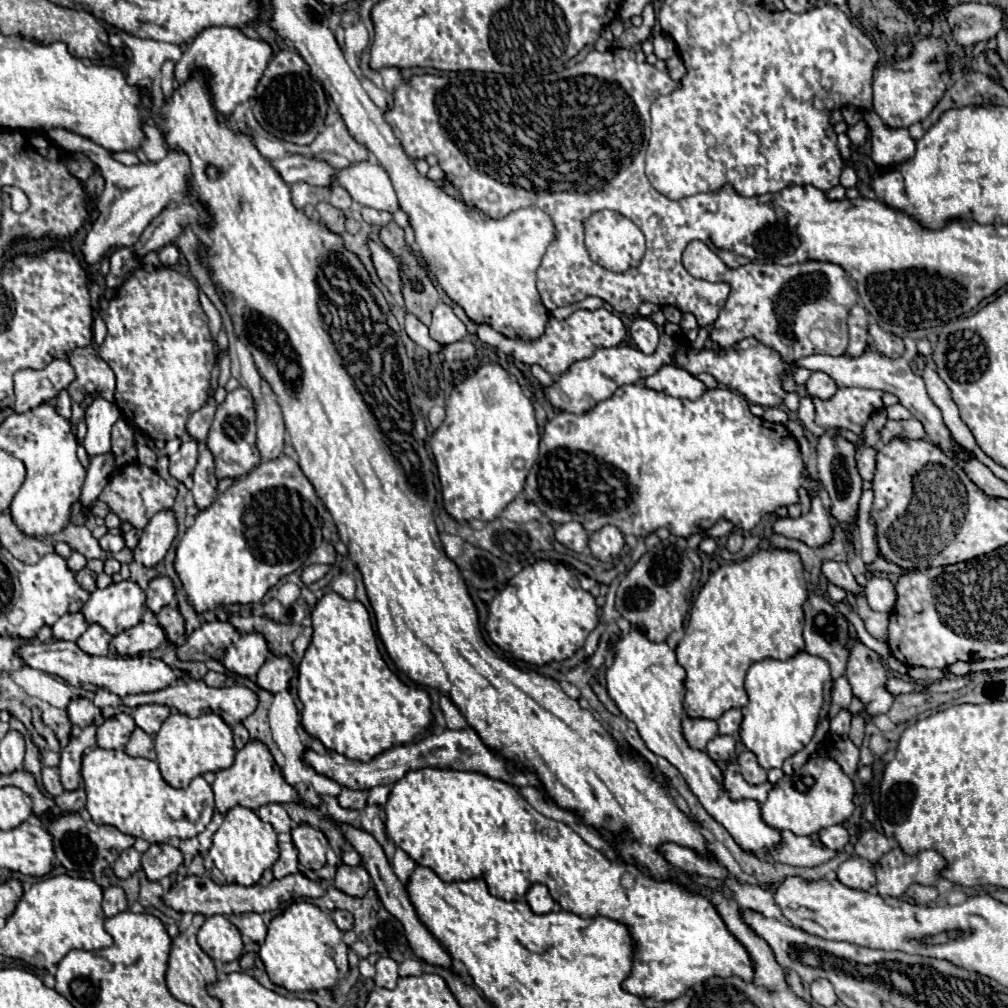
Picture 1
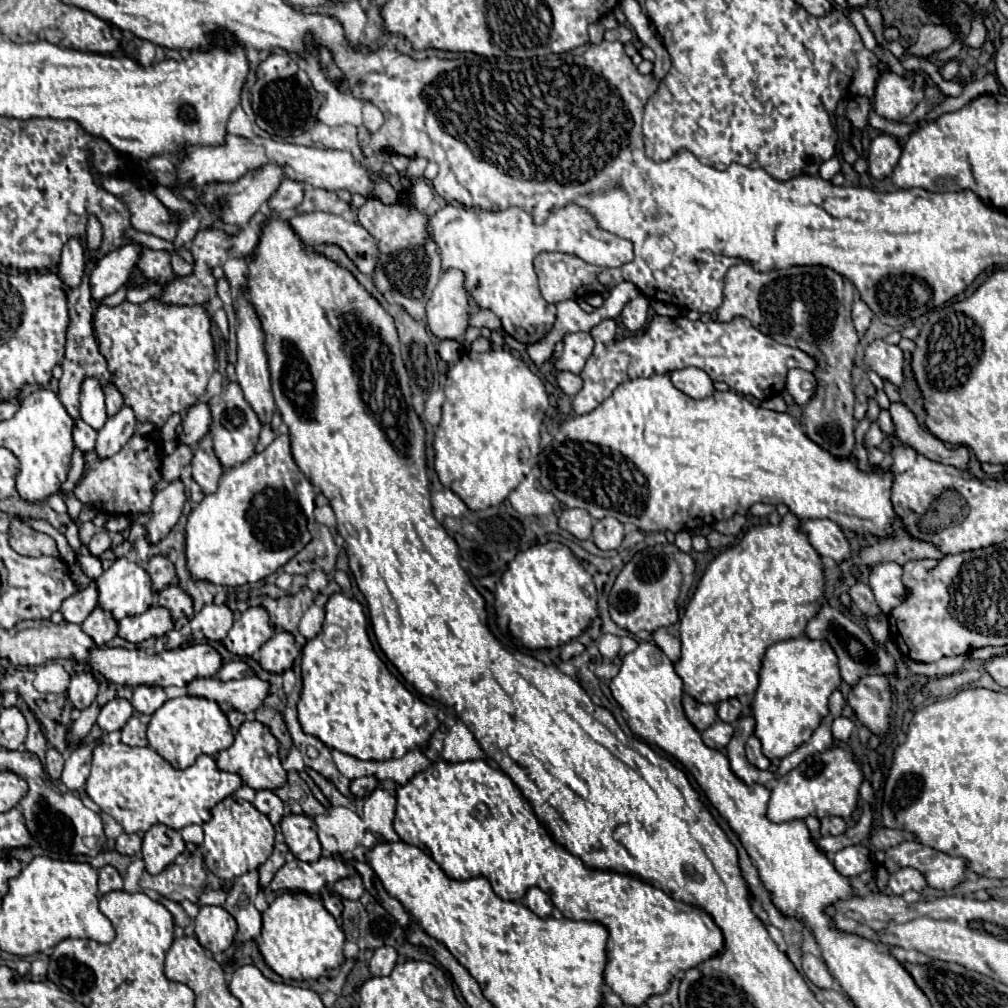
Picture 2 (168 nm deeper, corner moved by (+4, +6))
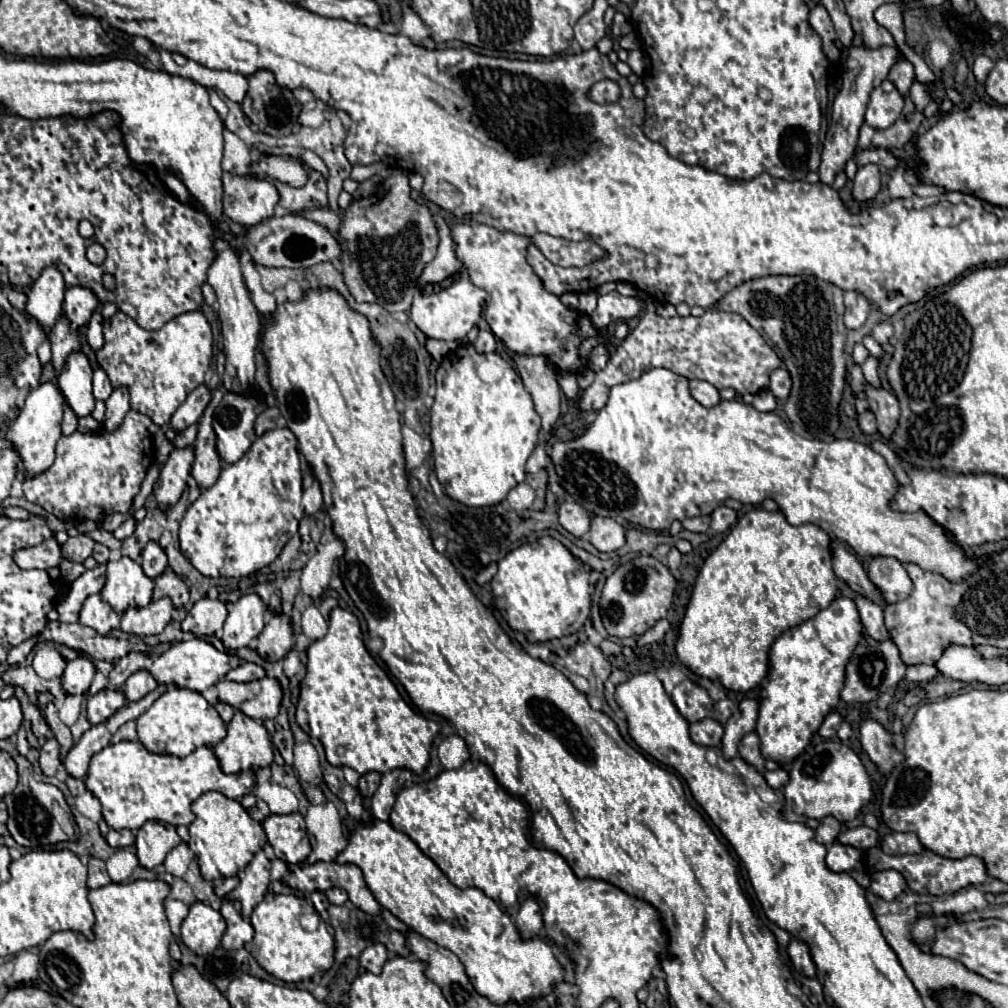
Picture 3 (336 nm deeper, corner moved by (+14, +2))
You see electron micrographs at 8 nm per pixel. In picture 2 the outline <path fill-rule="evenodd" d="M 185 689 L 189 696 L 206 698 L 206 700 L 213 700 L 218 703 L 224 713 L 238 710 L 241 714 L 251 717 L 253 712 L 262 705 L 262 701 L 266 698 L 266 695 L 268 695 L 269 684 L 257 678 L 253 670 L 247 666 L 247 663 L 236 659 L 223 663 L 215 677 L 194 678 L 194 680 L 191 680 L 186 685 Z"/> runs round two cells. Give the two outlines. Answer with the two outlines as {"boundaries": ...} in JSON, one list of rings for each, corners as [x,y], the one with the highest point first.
{"boundaries":[[[[238,659],[223,663],[218,669],[215,678],[222,681],[239,680],[254,675],[253,670],[247,666],[247,663]]],[[[256,675],[239,680],[222,681],[215,677],[199,677],[185,687],[187,695],[213,700],[224,713],[238,710],[251,717],[269,693],[269,684]]]]}

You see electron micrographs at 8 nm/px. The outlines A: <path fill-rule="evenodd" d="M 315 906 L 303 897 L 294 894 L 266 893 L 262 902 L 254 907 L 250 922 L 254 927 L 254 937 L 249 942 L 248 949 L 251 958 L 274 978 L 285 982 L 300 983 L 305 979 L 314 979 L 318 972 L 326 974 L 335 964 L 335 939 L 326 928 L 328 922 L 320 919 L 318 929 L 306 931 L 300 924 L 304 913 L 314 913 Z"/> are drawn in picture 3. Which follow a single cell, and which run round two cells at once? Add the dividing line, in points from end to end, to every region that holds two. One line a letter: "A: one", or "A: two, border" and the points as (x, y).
A: one

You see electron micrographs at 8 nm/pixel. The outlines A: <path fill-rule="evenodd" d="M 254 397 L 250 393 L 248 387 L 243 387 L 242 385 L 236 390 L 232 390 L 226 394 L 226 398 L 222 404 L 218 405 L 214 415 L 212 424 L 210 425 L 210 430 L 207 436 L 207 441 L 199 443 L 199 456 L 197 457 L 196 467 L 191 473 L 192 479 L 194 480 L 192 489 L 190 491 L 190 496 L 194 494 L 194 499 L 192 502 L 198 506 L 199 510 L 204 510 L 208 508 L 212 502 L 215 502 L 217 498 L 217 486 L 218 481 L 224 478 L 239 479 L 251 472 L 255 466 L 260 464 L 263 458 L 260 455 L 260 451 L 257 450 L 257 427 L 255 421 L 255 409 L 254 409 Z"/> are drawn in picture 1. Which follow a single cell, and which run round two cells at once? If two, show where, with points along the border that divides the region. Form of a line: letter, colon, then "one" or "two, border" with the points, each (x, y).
A: two, border (206, 442), (206, 447), (213, 457), (215, 475), (219, 480)

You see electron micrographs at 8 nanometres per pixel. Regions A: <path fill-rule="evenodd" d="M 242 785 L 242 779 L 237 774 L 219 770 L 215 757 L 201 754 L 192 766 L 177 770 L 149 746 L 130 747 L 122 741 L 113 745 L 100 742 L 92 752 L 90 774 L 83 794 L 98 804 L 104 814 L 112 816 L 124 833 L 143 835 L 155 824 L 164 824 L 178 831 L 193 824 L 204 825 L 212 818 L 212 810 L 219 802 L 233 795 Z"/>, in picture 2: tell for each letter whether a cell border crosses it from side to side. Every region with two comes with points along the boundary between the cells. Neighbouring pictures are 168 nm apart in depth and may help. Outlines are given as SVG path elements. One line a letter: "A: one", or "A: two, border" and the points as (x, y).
A: one

